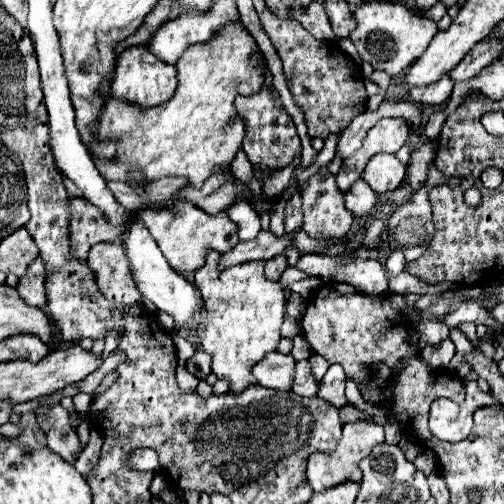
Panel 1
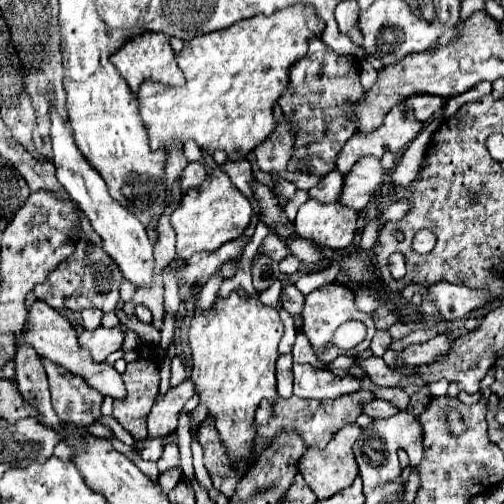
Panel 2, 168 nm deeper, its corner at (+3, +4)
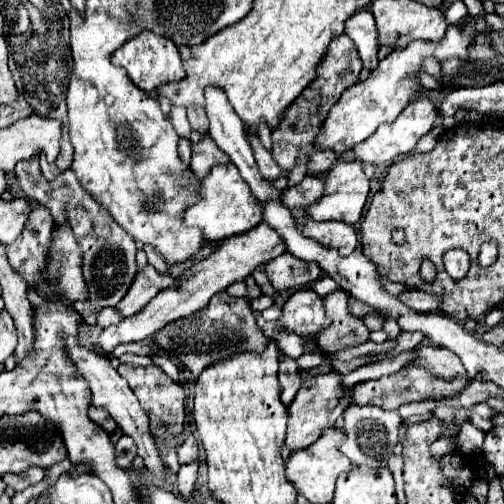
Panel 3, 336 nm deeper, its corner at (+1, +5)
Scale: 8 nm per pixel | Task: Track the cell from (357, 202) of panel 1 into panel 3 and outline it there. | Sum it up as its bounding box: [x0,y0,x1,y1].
[281,175,323,207]

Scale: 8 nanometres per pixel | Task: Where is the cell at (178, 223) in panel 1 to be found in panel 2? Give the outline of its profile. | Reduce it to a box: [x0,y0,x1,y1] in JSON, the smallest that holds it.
[169,170,251,262]

